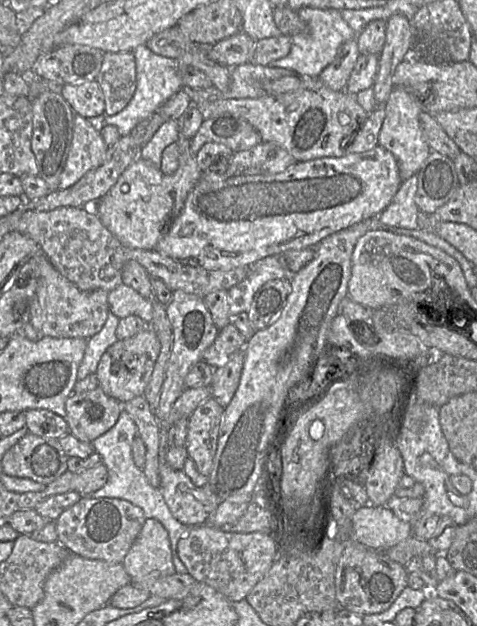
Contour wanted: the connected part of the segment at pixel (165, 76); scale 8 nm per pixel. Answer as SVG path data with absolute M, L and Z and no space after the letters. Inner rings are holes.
M139 45L132 52L136 63L136 90L126 107L119 113L106 115L105 125L117 127L120 136L129 134L141 121L150 117L179 90L182 89L180 62L173 58L155 54L145 45Z

